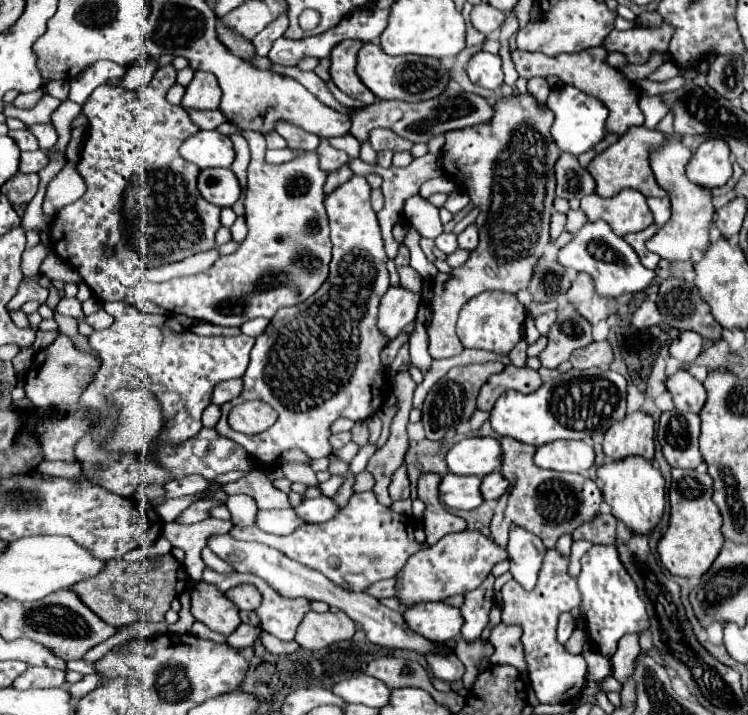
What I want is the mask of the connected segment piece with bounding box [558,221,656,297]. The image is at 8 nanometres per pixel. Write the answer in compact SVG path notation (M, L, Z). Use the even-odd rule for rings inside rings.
M604 221L586 223L578 233L574 233L572 241L558 251L558 263L566 269L588 273L600 297L620 297L624 293L644 291L656 275L654 271L640 265L640 259L634 249L622 237L614 235Z

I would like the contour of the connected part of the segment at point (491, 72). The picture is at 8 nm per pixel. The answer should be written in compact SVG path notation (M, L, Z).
M478 51L468 61L466 73L474 85L480 85L484 89L496 89L502 85L502 79L504 79L500 57L486 51Z

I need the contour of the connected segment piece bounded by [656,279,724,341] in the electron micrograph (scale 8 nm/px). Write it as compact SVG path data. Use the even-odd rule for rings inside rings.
M666 279L660 285L658 309L664 323L680 331L694 331L704 339L720 339L722 325L714 319L710 305L700 297L694 283L680 279Z

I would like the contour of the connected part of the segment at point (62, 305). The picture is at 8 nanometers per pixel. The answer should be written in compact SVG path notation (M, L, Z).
M66 297L60 299L56 311L62 313L62 315L68 315L68 317L74 317L74 319L82 319L84 317L82 307L80 307L80 301L76 297L72 297L72 299L66 299Z

